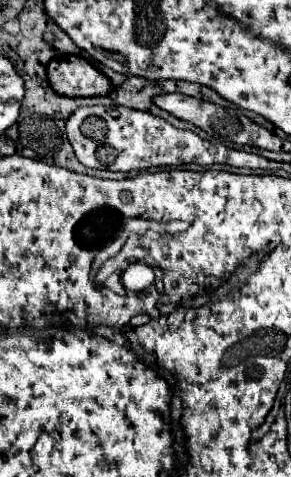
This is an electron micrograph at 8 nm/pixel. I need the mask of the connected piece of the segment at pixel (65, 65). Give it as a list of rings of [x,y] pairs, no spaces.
[[[78,55],[54,57],[46,67],[46,75],[50,87],[64,97],[96,97],[112,91],[110,79]]]

